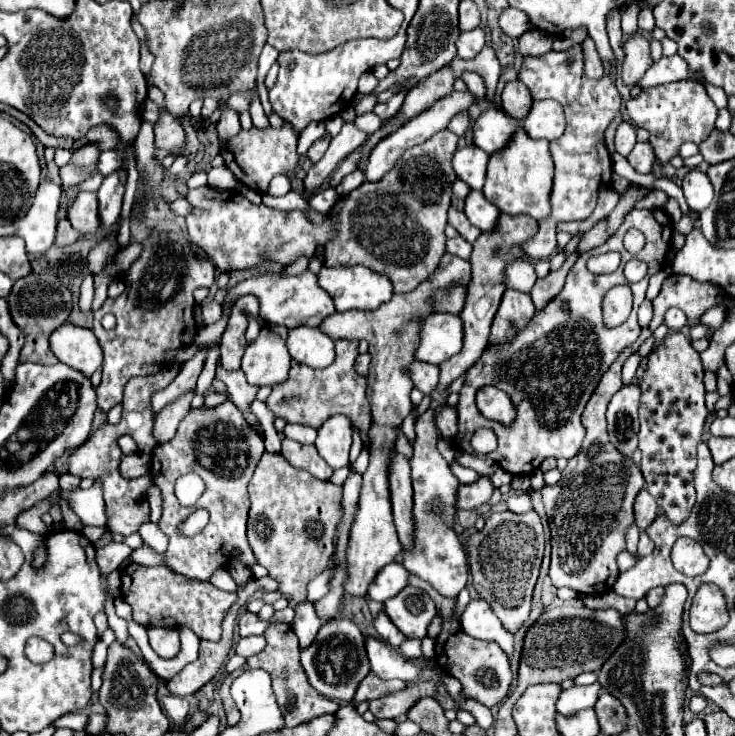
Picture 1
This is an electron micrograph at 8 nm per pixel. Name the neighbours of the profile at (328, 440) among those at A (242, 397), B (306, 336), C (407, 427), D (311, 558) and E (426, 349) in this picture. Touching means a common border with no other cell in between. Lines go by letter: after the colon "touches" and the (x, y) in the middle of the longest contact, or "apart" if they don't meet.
A: apart
B: apart
C: apart
D: touches (322, 457)
E: apart

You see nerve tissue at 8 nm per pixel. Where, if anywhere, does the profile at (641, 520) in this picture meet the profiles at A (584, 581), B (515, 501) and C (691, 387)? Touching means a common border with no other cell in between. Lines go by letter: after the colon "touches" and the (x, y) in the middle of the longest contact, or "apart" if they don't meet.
A: touches (633, 504)
B: apart
C: touches (653, 497)

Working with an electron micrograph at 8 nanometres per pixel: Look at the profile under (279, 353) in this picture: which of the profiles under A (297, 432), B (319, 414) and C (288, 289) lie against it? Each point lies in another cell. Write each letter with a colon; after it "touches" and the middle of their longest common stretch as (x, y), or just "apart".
A: apart
B: touches (286, 377)
C: touches (275, 324)

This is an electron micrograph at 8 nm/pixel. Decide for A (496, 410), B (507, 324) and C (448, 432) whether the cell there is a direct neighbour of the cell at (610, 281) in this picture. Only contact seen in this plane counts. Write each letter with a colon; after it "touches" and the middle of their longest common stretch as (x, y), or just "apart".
A: touches (491, 418)
B: touches (516, 333)
C: touches (455, 425)

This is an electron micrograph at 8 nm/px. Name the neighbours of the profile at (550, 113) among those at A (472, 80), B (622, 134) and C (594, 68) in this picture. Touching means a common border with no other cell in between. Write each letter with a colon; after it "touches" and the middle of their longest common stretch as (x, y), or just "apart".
A: apart
B: apart
C: apart

